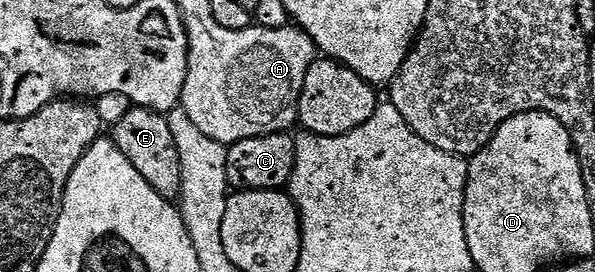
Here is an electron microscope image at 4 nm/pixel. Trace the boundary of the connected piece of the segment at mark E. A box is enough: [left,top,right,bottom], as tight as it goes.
[111,107,181,199]

